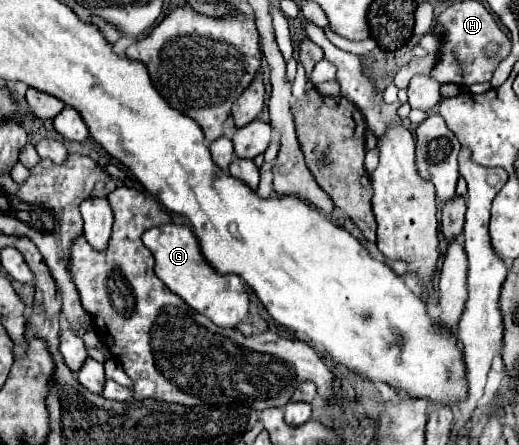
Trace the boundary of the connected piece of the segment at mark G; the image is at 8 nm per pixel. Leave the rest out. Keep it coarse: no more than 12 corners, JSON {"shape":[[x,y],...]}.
{"shape":[[188,225],[152,227],[142,241],[156,275],[218,327],[248,317],[238,275],[204,259]]}

